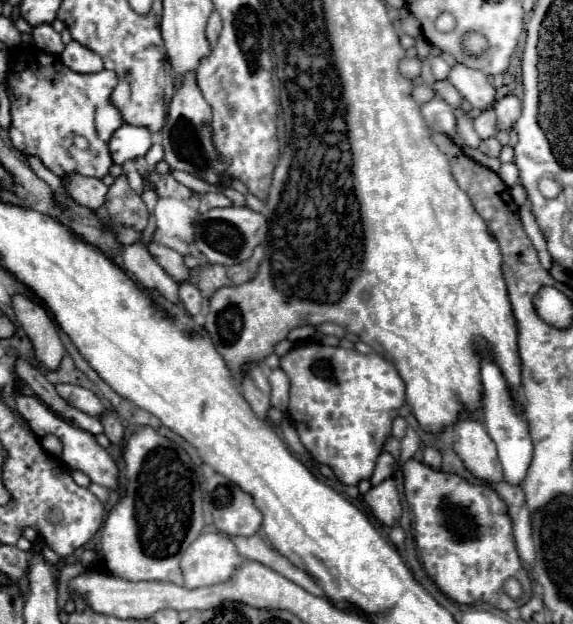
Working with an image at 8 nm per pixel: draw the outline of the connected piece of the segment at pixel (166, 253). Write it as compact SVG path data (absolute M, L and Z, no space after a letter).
M155 241L145 243L145 247L147 247L147 251L151 253L151 257L153 257L175 281L187 279L189 269L183 265L183 255L179 255L177 251L169 249L169 247L163 247L163 245L155 243Z

